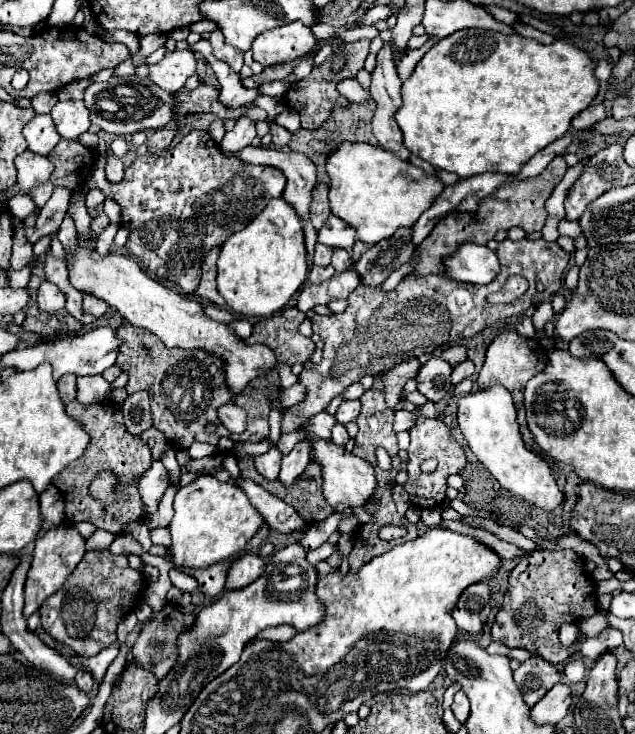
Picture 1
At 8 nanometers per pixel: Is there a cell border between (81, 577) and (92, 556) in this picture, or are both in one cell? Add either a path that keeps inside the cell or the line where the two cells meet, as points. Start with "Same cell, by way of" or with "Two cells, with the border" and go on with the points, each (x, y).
Same cell, by way of (89, 567)

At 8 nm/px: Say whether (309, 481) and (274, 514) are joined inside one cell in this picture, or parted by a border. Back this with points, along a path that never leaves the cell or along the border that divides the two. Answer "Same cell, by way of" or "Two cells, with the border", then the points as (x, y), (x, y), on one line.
Two cells, with the border (240, 476), (243, 479), (254, 481), (257, 485), (261, 485), (263, 489), (266, 489), (275, 497), (294, 507), (295, 511), (305, 519), (308, 526)

